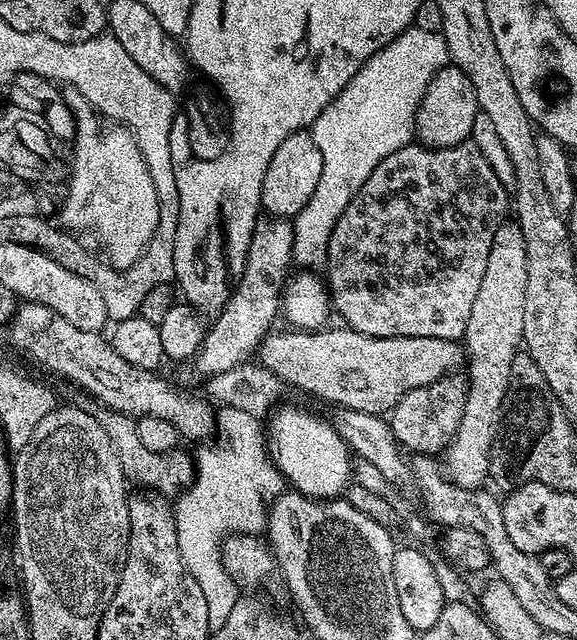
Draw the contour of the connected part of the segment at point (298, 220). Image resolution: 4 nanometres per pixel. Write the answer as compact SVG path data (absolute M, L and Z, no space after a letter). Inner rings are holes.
M415 24L400 33L354 72L350 84L314 120L310 133L318 152L322 152L322 177L314 196L306 200L306 208L291 219L294 232L292 260L300 268L328 265L328 241L334 224L342 216L346 204L366 184L370 172L378 168L386 156L398 152L413 141L416 113L426 88L450 59L444 35L425 32Z

